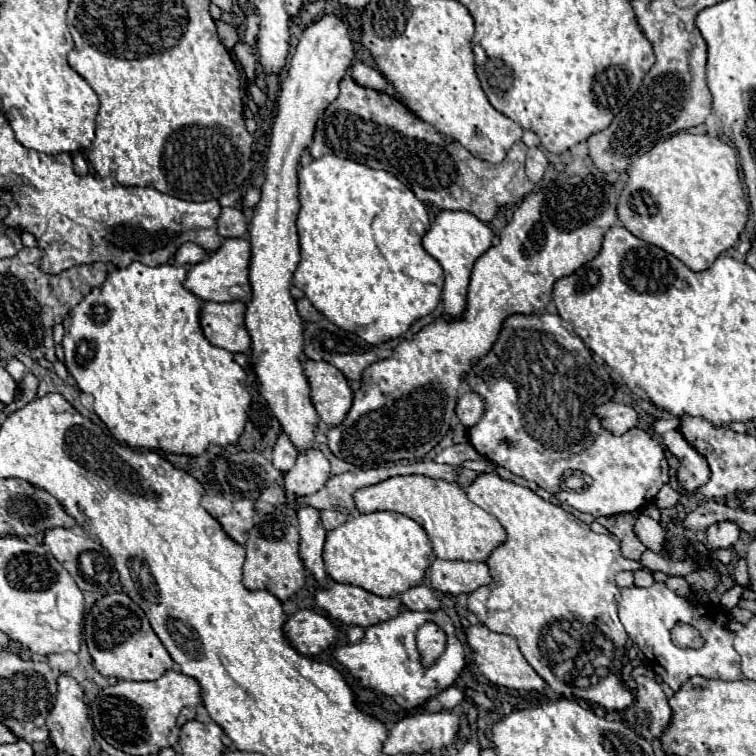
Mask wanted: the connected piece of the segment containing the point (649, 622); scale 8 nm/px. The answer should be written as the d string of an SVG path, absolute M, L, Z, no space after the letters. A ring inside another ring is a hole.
M655 581L651 587L627 587L621 591L619 599L619 619L629 635L629 639L643 651L649 659L655 673L663 677L663 681L677 691L687 679L701 675L705 679L721 679L735 681L741 677L739 671L739 655L733 649L735 633L727 629L729 615L719 607L699 605L695 595L681 597L671 591L665 583ZM687 621L705 637L705 645L701 649L681 649L671 643L673 623Z

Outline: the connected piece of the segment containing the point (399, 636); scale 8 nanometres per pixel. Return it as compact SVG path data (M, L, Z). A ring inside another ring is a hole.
M403 609L397 617L367 627L365 637L363 637L361 643L355 643L355 645L351 643L351 645L337 647L335 649L335 659L343 667L347 667L349 673L355 679L359 679L359 683L363 687L373 689L377 695L401 697L401 707L403 709L421 707L427 699L431 699L439 691L451 687L455 683L455 679L461 675L463 667L465 667L463 643L457 639L453 621L447 617L447 613L443 609L439 609L439 611L423 611L423 613ZM427 621L433 621L435 625L439 625L445 631L447 649L437 659L437 663L433 667L423 669L419 665L419 653L417 653L417 647L415 647L415 633Z

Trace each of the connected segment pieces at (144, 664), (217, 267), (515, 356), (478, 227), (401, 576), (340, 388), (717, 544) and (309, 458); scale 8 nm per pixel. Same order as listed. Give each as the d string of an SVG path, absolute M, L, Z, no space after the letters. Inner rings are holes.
M127 593L105 595L93 605L93 609L85 617L85 641L91 657L95 659L95 667L103 677L115 677L127 681L157 681L165 671L175 667L175 661L169 657L167 649L151 629L145 613L137 607L137 603Z
M225 239L221 249L203 259L201 263L193 265L187 273L185 287L195 293L203 301L235 301L243 299L245 303L251 301L251 285L249 285L249 261L251 261L251 245L247 239Z
M531 313L509 315L503 321L501 333L491 351L467 371L465 381L485 401L481 421L469 429L469 443L475 451L493 463L513 471L515 475L535 481L539 487L555 495L561 503L575 507L577 511L591 513L595 517L609 517L619 513L639 511L643 505L655 501L659 489L667 483L667 459L661 443L651 431L631 429L621 437L615 437L599 423L593 409L597 405L613 401L615 385L605 365L597 363L577 335L571 335L559 315ZM567 471L581 471L593 477L593 485L583 491L561 489L561 479Z
M441 211L427 235L423 237L423 247L429 255L433 255L445 271L445 287L443 287L443 305L449 319L459 319L467 305L467 285L471 277L471 269L475 261L491 247L493 231L479 221L475 215L467 211Z
M375 511L347 519L327 533L323 549L325 569L333 581L363 587L379 597L397 597L415 587L433 559L427 531L395 511Z
M303 361L305 375L311 385L311 399L327 427L337 427L353 403L353 391L347 377L331 363L325 361Z
M723 521L723 523L715 523L707 529L707 541L713 549L725 549L725 547L733 547L739 539L739 525L733 521Z
M311 447L299 453L295 467L285 473L285 491L299 497L313 495L327 483L329 469L327 457L317 447Z

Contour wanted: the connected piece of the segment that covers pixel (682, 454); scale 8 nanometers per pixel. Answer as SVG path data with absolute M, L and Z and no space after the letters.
M667 431L663 435L663 443L667 449L681 461L681 469L677 473L677 479L681 483L683 491L695 491L699 485L707 483L709 479L709 465L701 453L697 453L679 431Z

